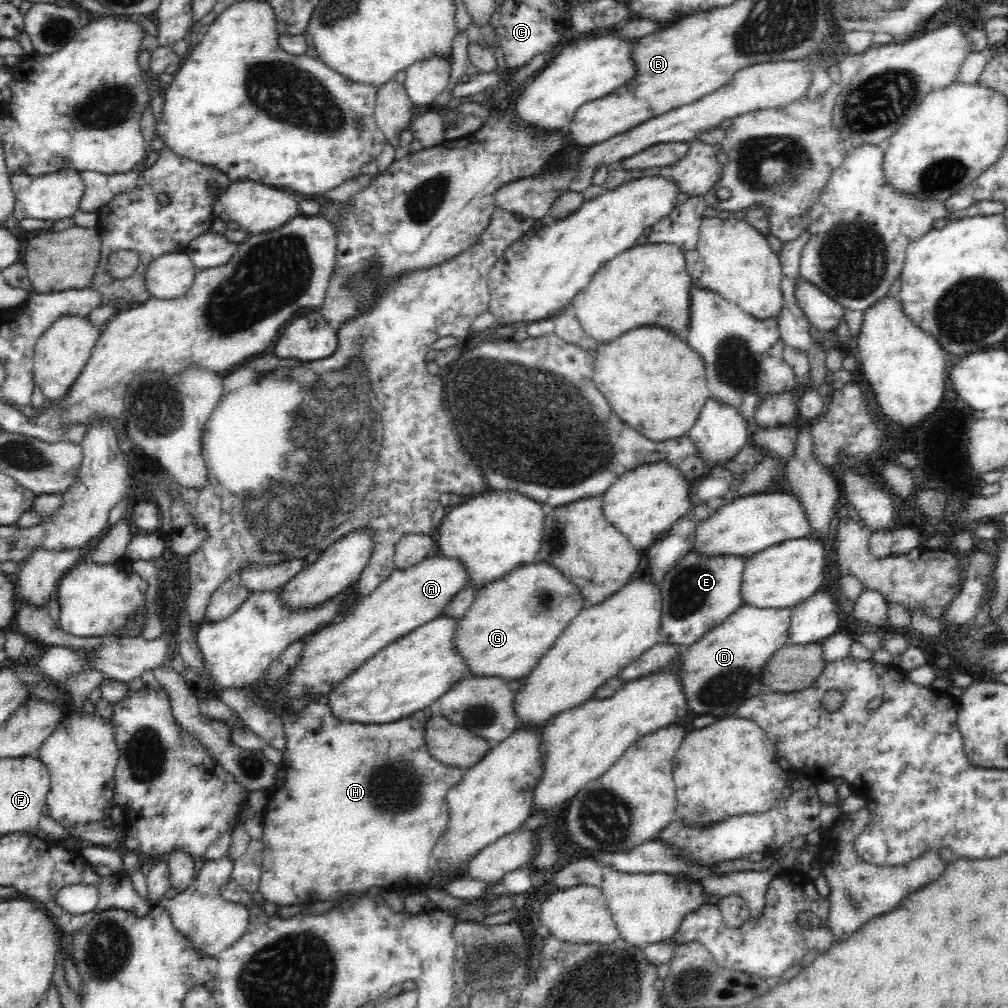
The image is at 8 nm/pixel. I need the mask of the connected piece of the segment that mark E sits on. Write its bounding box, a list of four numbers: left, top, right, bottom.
[658,549,745,647]

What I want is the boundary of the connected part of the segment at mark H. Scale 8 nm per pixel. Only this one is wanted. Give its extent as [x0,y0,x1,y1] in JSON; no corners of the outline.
[259,695,464,909]

